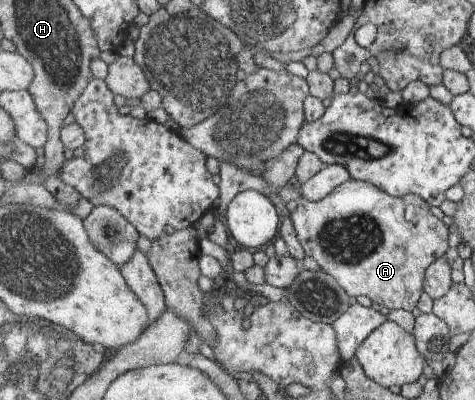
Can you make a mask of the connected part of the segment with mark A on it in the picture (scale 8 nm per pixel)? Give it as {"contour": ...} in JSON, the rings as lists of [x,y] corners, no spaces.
{"contour":[[[352,178],[319,202],[302,197],[291,218],[306,254],[338,280],[350,296],[363,294],[383,311],[405,309],[411,312],[417,308],[424,292],[427,269],[449,250],[449,228],[430,207],[429,202],[419,195],[391,196],[376,184]]]}

